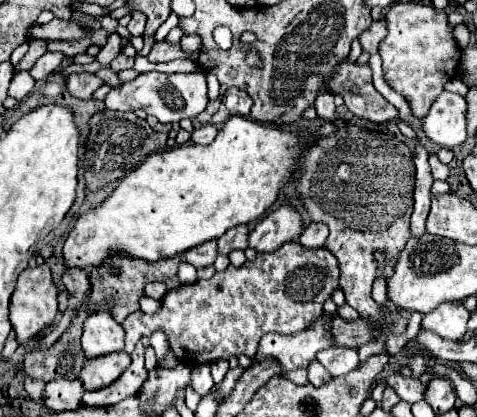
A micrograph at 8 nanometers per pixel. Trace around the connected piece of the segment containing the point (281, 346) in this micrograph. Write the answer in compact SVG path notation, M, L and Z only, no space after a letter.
M322 315L312 327L308 327L308 331L302 331L300 335L264 335L252 363L276 359L282 373L308 367L316 359L318 351L332 345L328 339L328 319L330 315Z

